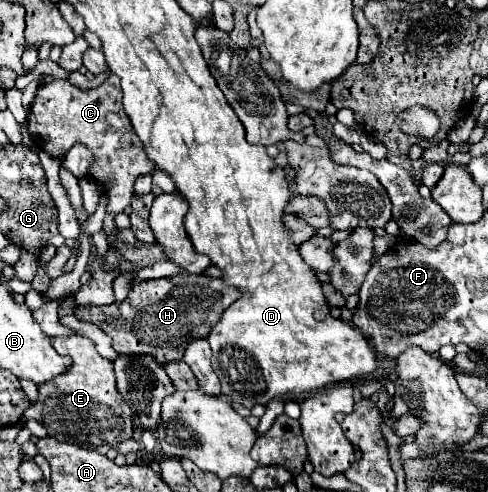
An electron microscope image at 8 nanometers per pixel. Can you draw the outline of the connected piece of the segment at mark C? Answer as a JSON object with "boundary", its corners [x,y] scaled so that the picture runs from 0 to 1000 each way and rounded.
{"boundary":[[[230,148],[205,177],[184,185],[164,185],[160,177],[127,161],[86,169],[57,226],[57,266],[70,278],[74,295],[107,319],[131,319],[160,287],[184,299],[197,319],[184,339],[184,360],[217,384],[225,404],[217,425],[221,437],[217,449],[211,449],[211,465],[221,474],[238,465],[230,449],[234,433],[254,429],[254,421],[266,417],[279,360],[316,348],[316,331],[299,323],[291,287],[283,283],[266,242],[254,230],[250,181],[242,177],[242,157]]]}

